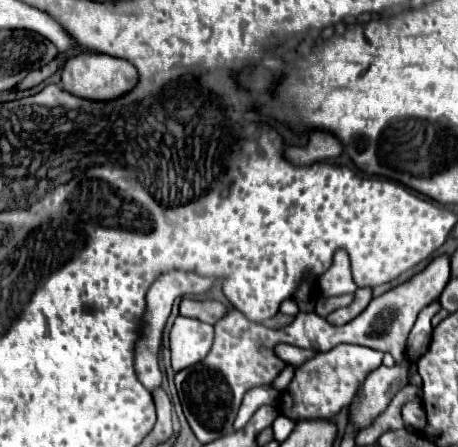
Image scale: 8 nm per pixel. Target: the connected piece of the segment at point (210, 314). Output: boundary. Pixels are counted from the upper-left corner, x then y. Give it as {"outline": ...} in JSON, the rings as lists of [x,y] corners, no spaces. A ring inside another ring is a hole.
{"outline":[[[182,299],[180,303],[180,315],[182,317],[192,317],[204,323],[214,325],[216,321],[220,321],[226,315],[226,307],[218,301],[206,299],[206,301],[194,301],[194,299]]]}

